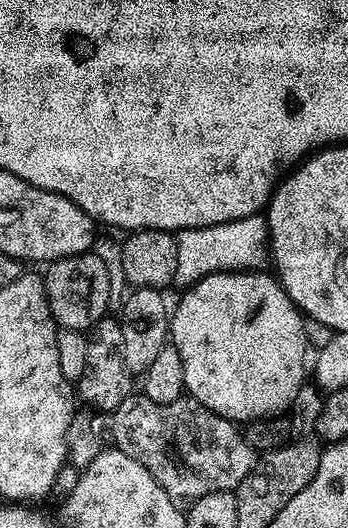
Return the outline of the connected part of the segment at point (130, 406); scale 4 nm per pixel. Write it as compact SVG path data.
M132 394L110 416L114 447L141 462L157 483L180 501L194 502L214 492L235 492L255 468L257 453L243 437L240 425L226 420L221 412L209 410L190 395L162 404L148 396Z

